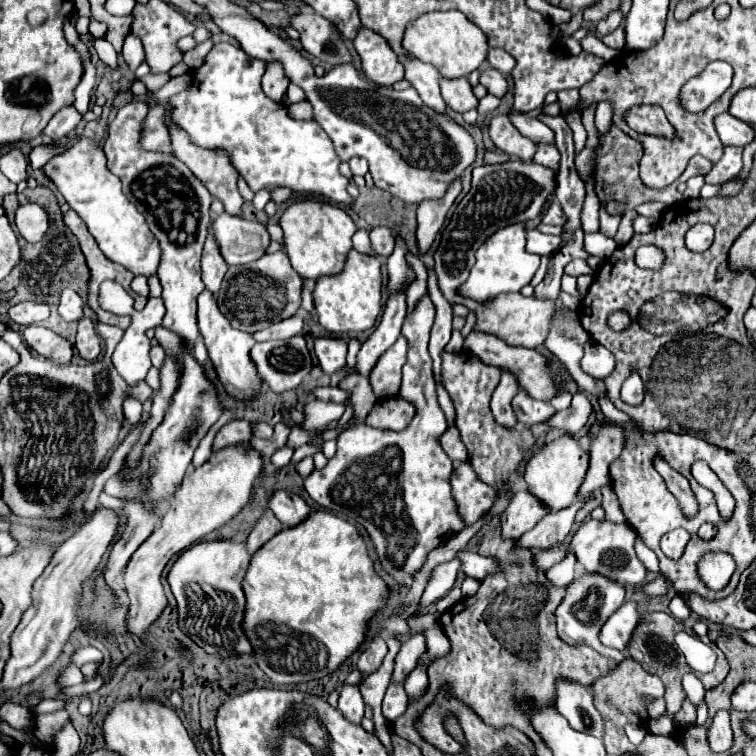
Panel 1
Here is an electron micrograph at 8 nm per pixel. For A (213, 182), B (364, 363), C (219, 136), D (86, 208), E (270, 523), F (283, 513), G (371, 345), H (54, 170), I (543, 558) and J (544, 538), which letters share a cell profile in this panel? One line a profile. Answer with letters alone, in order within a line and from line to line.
A
B G
C
D H
E
F
I
J

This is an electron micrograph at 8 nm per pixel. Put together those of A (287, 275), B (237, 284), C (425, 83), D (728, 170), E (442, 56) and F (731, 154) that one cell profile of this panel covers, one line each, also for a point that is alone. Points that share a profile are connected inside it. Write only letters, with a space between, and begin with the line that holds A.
A B
C
D F
E

